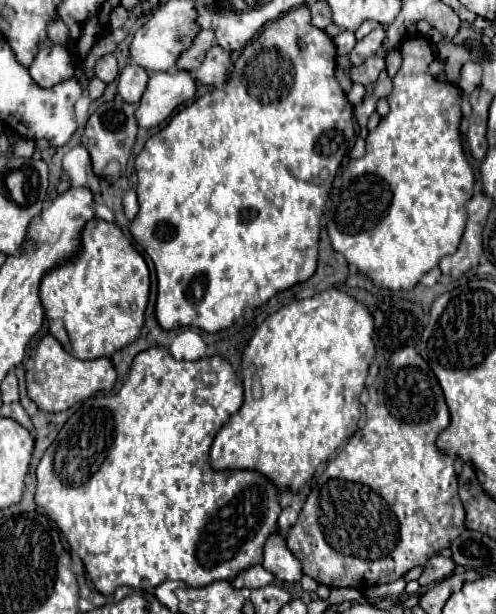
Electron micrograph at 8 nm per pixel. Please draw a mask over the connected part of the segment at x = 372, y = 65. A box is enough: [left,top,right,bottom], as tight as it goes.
[351,56,385,86]

